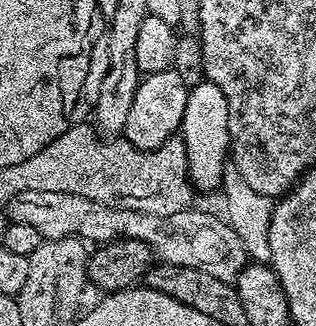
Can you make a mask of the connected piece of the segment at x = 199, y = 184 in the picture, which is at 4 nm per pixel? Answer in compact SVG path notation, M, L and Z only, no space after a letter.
M207 79L202 80L200 84L192 85L188 95L179 135L187 152L189 179L198 193L209 192L212 188L220 189L223 184L227 161L231 156L227 98L223 98L223 90L219 90L219 86L215 86Z

